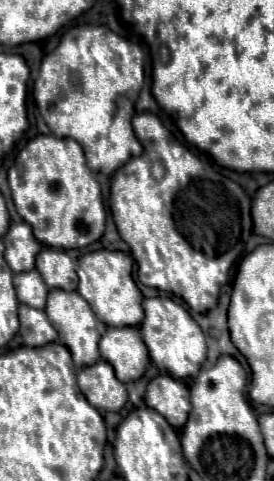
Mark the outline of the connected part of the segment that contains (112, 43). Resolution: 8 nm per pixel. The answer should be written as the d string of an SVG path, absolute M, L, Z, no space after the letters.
M77 25L70 27L62 36L56 50L42 60L39 76L34 83L34 99L52 134L58 138L74 138L84 148L88 166L94 172L104 172L110 176L120 166L124 166L128 158L142 154L142 146L132 130L130 120L134 116L134 102L143 83L144 54L138 44L114 34L106 26Z

